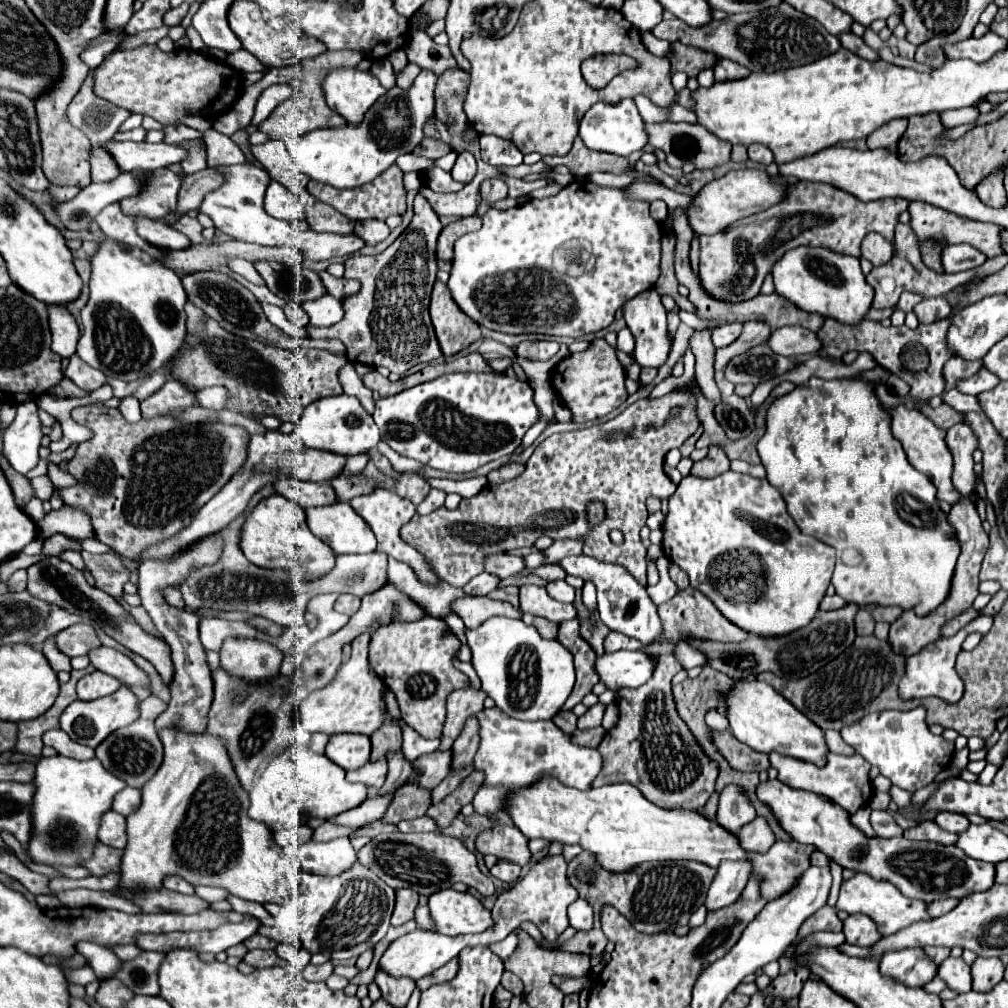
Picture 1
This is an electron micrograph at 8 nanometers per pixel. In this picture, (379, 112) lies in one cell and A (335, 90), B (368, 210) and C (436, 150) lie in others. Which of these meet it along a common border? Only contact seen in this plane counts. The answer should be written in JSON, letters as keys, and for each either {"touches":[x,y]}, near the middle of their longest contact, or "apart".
{"A":{"touches":[367,111]},"B":{"touches":[352,187]},"C":{"touches":[417,145]}}

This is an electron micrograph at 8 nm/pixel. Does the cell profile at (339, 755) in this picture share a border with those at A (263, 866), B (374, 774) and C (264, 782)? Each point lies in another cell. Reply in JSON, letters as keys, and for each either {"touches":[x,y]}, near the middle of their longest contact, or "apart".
{"A":"apart","B":{"touches":[358,767]},"C":{"touches":[334,762]}}

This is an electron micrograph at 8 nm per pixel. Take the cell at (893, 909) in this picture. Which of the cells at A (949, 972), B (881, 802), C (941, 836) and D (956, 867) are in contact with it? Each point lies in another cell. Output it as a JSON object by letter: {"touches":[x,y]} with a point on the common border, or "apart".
{"A":"apart","B":"apart","C":"apart","D":{"touches":[893,886]}}

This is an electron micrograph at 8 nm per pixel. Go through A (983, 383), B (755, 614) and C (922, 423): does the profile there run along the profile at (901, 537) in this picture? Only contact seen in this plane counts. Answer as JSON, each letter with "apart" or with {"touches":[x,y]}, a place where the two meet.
{"A":"apart","B":{"touches":[800,529]},"C":{"touches":[908,458]}}

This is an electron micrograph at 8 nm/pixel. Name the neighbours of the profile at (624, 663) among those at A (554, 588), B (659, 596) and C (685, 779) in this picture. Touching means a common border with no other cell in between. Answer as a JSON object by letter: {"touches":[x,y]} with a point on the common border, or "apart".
{"A":"apart","B":"apart","C":{"touches":[649,677]}}

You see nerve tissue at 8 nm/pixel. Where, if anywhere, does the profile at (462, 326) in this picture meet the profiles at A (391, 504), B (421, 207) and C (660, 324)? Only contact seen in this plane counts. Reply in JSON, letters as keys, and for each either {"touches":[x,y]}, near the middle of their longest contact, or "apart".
{"A":"apart","B":{"touches":[431,320]},"C":"apart"}

